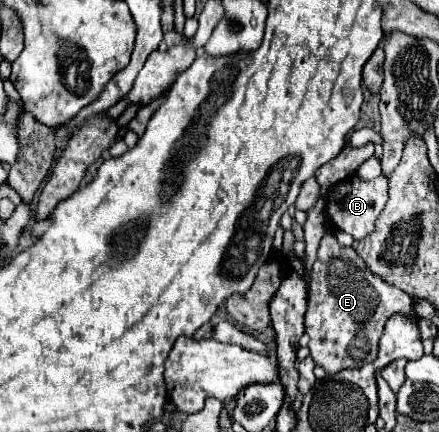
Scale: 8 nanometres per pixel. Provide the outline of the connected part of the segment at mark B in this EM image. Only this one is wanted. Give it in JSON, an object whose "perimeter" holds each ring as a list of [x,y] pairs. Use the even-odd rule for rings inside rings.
{"perimeter":[[[357,177],[353,179],[347,179],[347,183],[341,183],[339,187],[333,187],[329,191],[329,197],[327,197],[327,217],[329,221],[353,235],[353,239],[363,239],[371,233],[371,227],[375,227],[375,219],[379,217],[379,211],[385,207],[387,203],[387,177],[377,177],[373,181],[361,181]]]}

